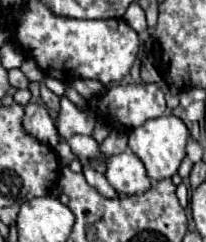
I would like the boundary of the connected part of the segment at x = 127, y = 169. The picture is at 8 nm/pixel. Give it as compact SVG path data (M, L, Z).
M123 151L111 157L111 161L107 163L105 177L121 195L137 195L153 187L153 181L149 179L145 165L131 151Z

